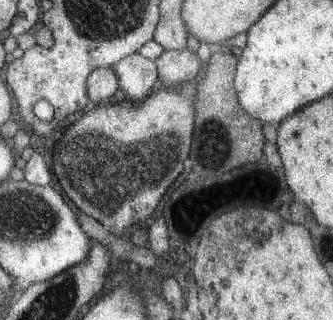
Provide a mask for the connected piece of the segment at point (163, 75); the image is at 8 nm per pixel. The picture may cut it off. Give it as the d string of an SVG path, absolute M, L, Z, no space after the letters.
M165 49L155 61L158 78L164 87L179 86L193 79L200 67L199 58L185 49Z

